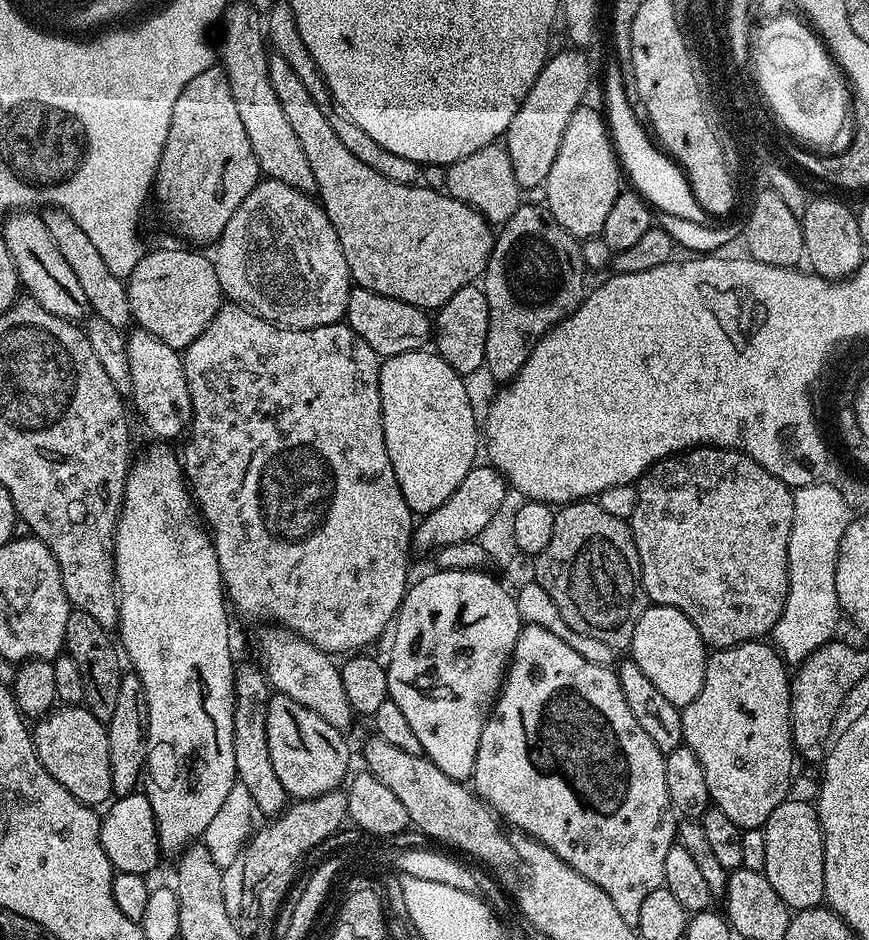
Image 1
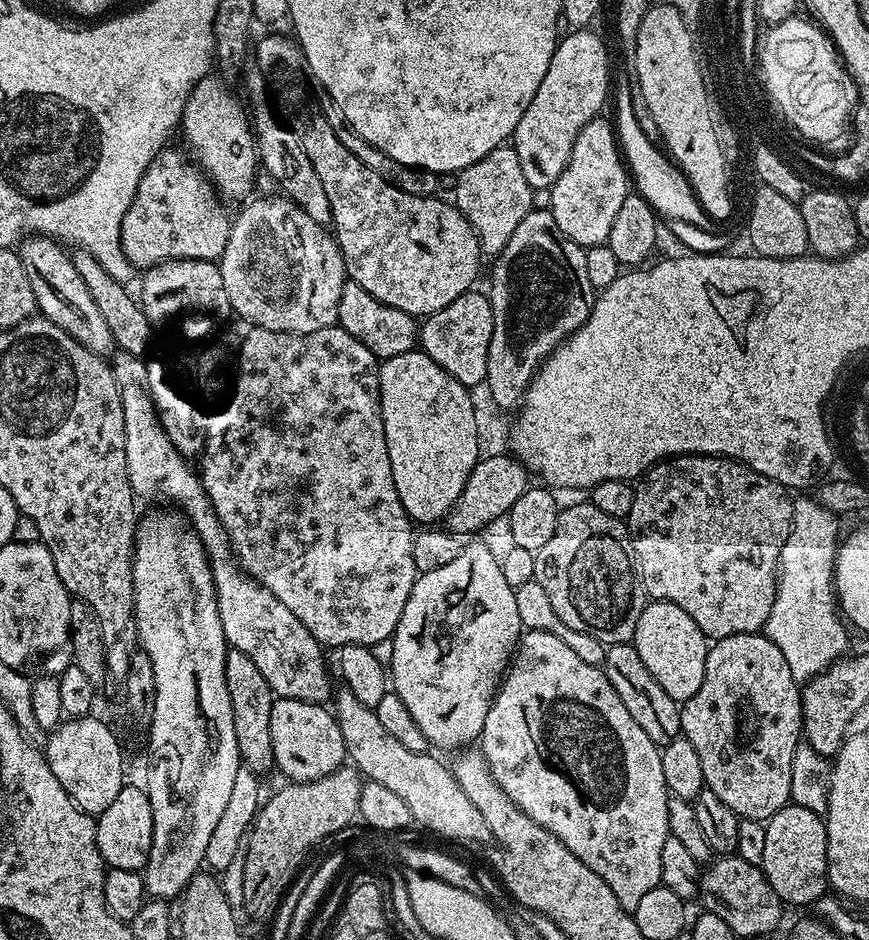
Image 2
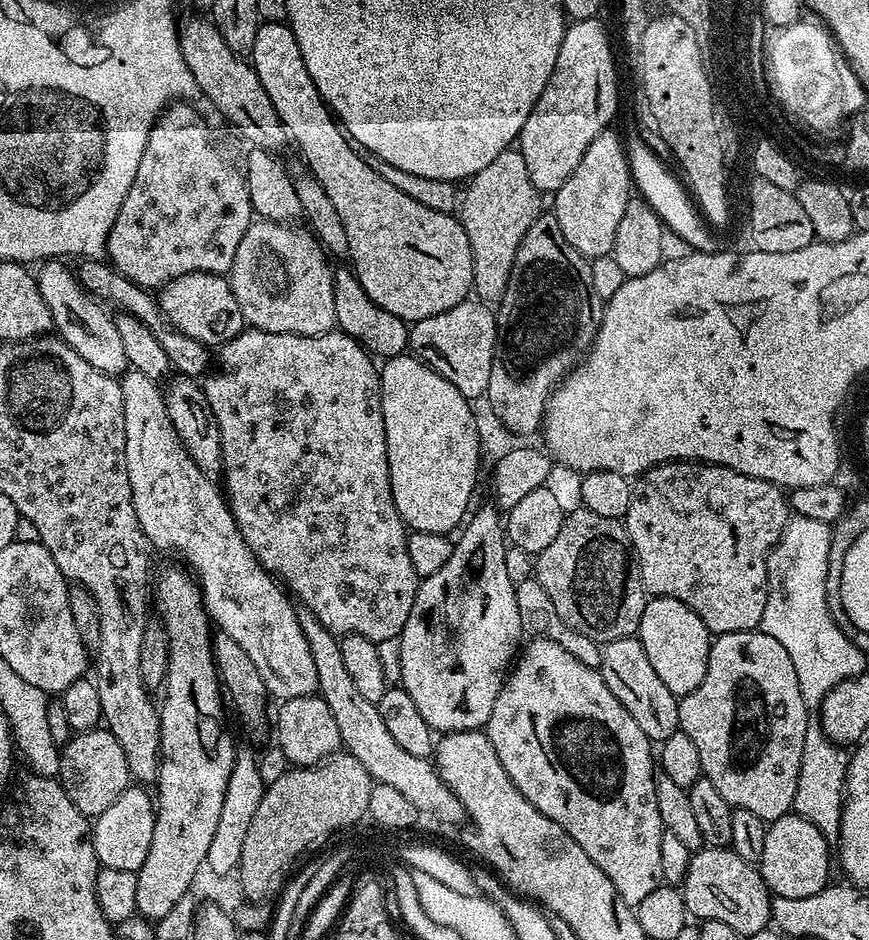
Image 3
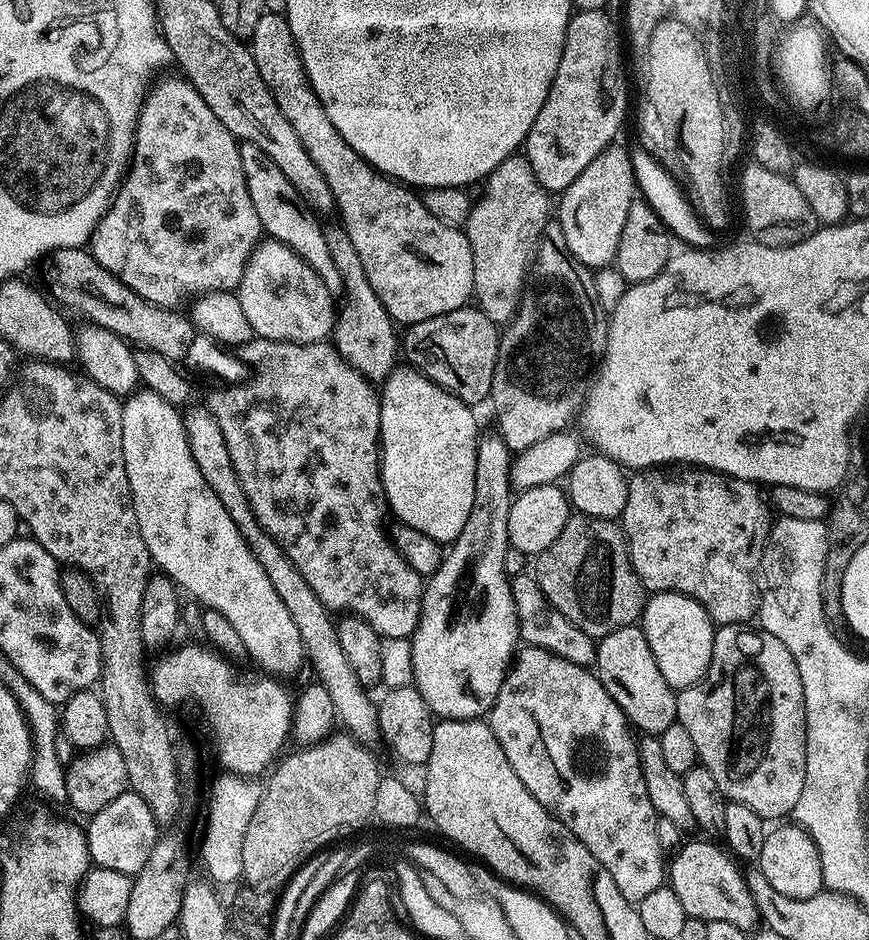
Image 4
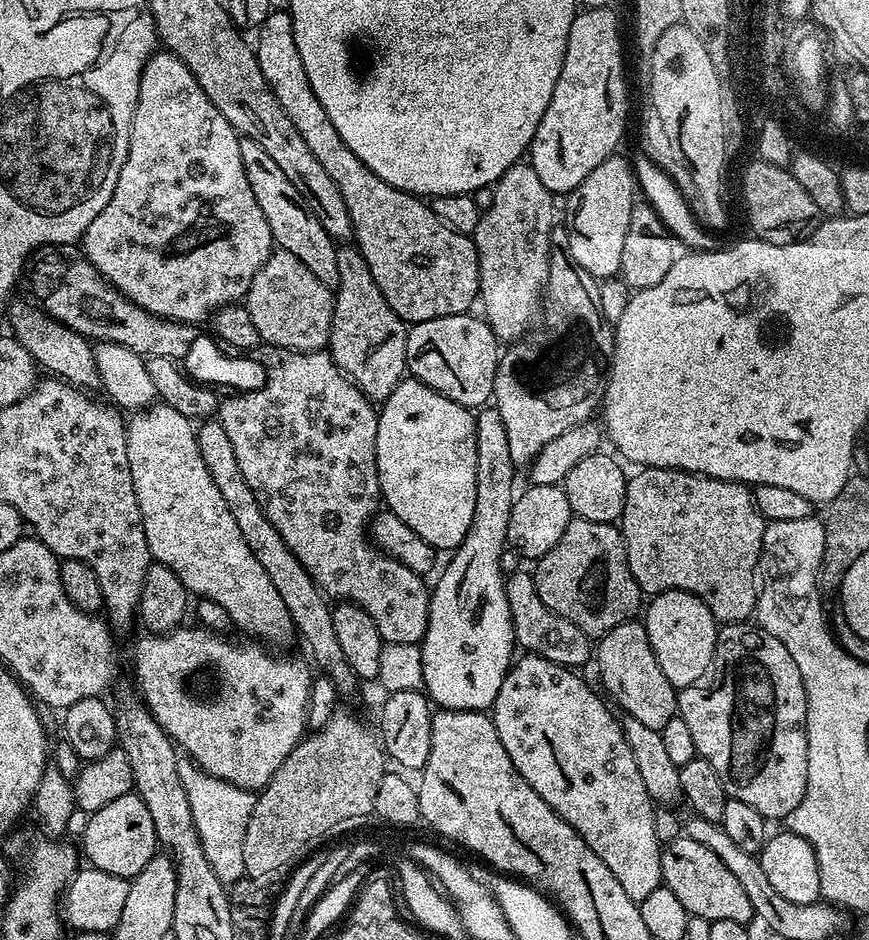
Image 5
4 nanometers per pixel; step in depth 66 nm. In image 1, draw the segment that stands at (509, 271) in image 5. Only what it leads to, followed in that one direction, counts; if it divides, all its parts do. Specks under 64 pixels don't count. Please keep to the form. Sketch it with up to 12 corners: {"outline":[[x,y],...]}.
{"outline":[[503,143],[447,165],[447,195],[503,226],[522,189]]}

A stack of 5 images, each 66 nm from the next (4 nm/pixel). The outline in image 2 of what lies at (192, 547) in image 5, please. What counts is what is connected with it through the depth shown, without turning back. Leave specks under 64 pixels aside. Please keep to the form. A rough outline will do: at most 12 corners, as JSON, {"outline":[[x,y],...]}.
{"outline":[[145,361],[110,363],[130,486],[200,535],[229,645],[277,697],[327,705],[325,649],[233,559],[197,469],[166,438]]}

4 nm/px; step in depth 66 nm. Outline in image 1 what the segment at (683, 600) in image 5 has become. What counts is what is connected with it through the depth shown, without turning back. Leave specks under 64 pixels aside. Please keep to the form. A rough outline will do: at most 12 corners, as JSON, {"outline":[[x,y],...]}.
{"outline":[[670,606],[645,607],[630,659],[675,708],[702,690],[706,645]]}

